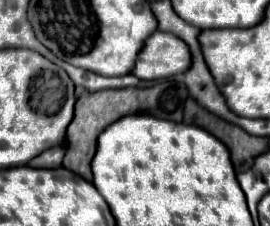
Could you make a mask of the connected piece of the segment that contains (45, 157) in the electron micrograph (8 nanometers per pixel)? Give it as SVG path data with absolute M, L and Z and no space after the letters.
M54 146L54 148L42 152L38 158L34 158L30 162L30 166L34 166L34 168L58 168L58 166L62 166L62 158L64 158L64 148Z

